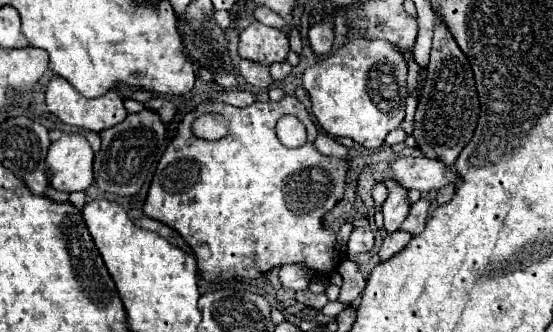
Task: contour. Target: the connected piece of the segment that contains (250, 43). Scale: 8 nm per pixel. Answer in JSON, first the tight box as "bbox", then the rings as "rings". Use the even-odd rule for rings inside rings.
{"bbox":[238,22,290,66],"rings":[[[252,22],[240,34],[240,44],[238,44],[240,58],[270,66],[274,62],[284,62],[288,52],[290,52],[288,36],[282,30],[270,28],[262,22]]]}

